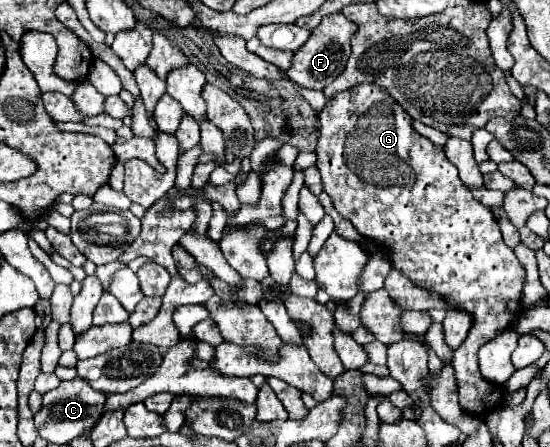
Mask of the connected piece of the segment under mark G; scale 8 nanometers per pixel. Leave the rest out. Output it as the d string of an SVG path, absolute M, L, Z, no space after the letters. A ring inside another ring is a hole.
M359 84L355 86L355 90L347 90L347 94L335 94L335 98L331 98L331 102L327 102L323 106L323 110L319 112L319 144L317 144L317 168L321 170L321 176L323 176L323 190L333 198L333 204L337 208L337 212L349 220L361 236L367 236L371 240L375 240L379 246L383 248L389 248L389 260L393 264L393 268L401 270L403 274L407 274L415 284L427 288L427 290L435 290L439 292L441 296L445 296L445 300L449 302L449 308L459 308L459 310L465 310L469 314L473 314L473 326L469 330L469 336L467 340L455 350L455 356L453 356L453 368L455 368L455 376L457 376L457 384L459 384L459 404L465 412L469 414L489 414L491 410L499 408L501 400L503 400L503 388L501 386L495 386L491 382L487 382L481 372L479 372L479 366L477 366L477 350L487 342L491 340L495 334L507 330L513 326L513 320L517 320L519 316L519 298L521 298L521 286L523 286L523 278L525 278L525 272L521 268L521 264L517 262L513 250L509 246L503 244L503 238L501 238L501 232L499 232L499 224L497 220L493 218L491 210L487 206L483 206L481 202L475 202L475 198L471 198L471 190L463 186L461 178L459 178L459 172L455 168L455 164L449 162L449 158L445 156L445 150L441 146L435 146L433 142L429 142L427 138L423 138L419 132L415 132L413 128L413 118L399 106L399 102L395 102L395 98L391 98L381 86L371 86L371 84Z

